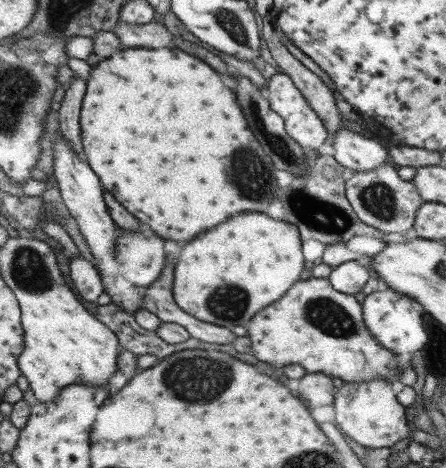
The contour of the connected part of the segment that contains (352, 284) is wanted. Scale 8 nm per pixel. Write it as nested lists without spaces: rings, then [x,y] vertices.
[[[353,259],[349,262],[343,262],[342,265],[333,268],[328,281],[337,291],[355,295],[358,291],[362,291],[371,277],[371,271],[359,265]]]

